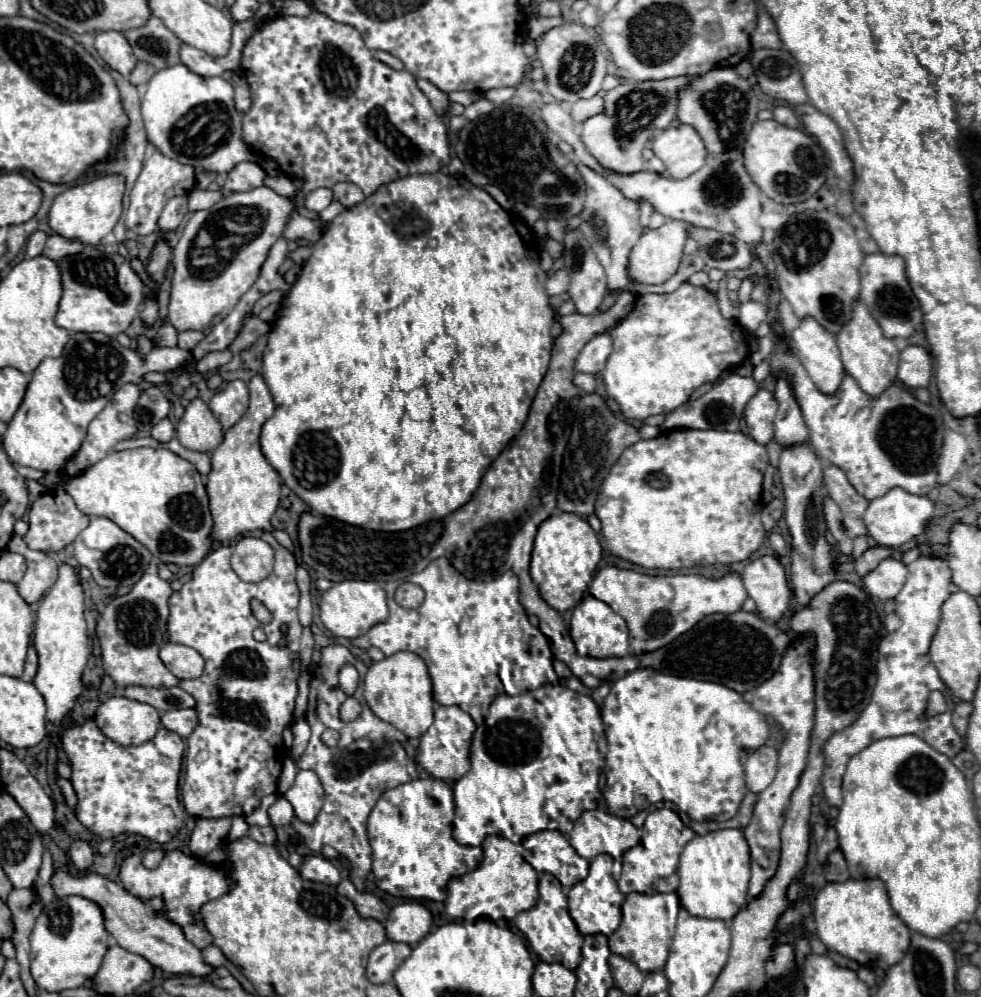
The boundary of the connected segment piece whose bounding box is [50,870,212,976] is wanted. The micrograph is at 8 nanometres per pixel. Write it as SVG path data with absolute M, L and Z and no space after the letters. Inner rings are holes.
M56 870L50 878L50 884L52 884L56 896L78 894L78 896L84 896L84 898L96 902L104 912L106 930L114 936L118 946L146 958L152 966L158 966L164 972L170 972L176 976L178 974L206 976L212 972L212 966L208 966L200 958L200 950L192 942L186 940L182 928L164 916L164 900L162 898L142 900L142 898L130 894L128 890L124 890L122 884L116 884L110 878L100 876L96 872L72 876L68 870Z

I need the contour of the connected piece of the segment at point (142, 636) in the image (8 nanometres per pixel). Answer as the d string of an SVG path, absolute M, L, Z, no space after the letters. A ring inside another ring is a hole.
M150 564L144 576L132 586L130 594L114 598L102 612L96 632L102 644L104 670L120 690L128 686L178 686L178 678L162 664L158 656L160 646L166 642L170 594L170 584L158 576L158 566Z

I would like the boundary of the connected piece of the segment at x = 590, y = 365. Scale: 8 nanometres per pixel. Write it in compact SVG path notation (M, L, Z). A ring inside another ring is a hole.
M598 334L594 336L580 352L576 358L576 372L588 372L588 374L598 374L604 370L608 356L612 354L612 338L608 334Z

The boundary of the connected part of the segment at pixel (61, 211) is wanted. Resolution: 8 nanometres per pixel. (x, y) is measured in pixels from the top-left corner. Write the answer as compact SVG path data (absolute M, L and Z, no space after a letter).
M100 174L86 184L66 188L62 194L56 196L50 208L48 214L50 228L68 240L80 240L84 244L96 246L116 226L122 214L122 196L124 196L124 176L120 174Z

